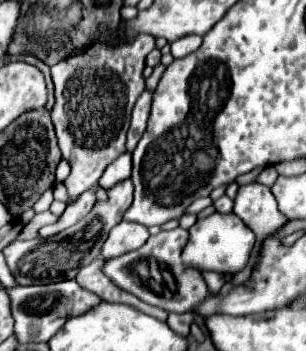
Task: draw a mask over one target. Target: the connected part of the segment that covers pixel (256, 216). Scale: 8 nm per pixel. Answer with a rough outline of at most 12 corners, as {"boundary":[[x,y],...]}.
{"boundary":[[239,186],[233,212],[255,232],[247,266],[231,280],[250,279],[260,245],[287,218],[271,188]]}

